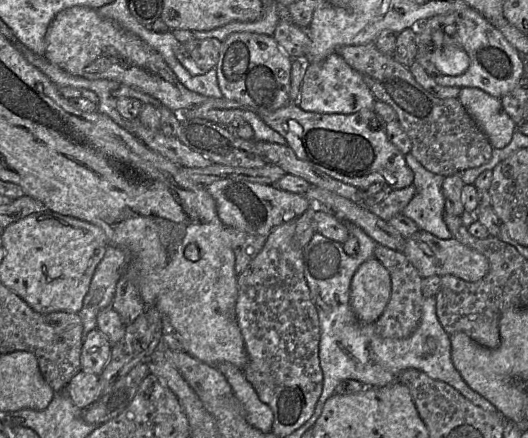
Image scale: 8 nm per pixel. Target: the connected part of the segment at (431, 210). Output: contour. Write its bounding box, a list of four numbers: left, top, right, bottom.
[401,153,453,239]

